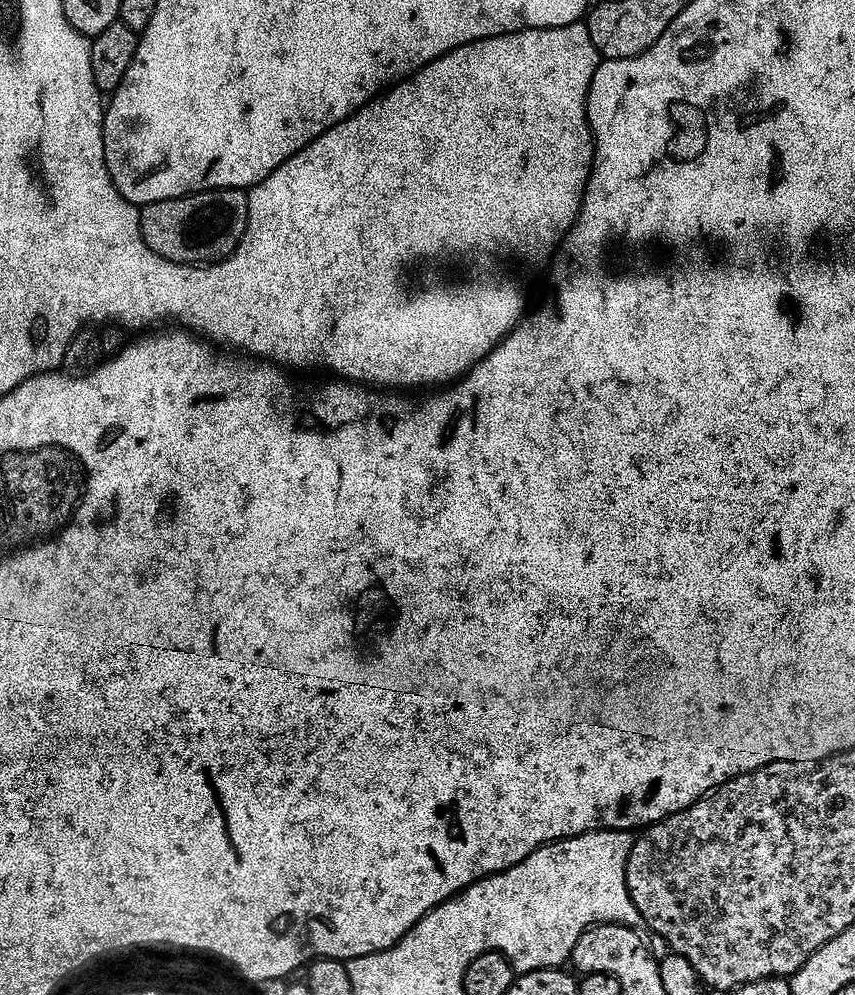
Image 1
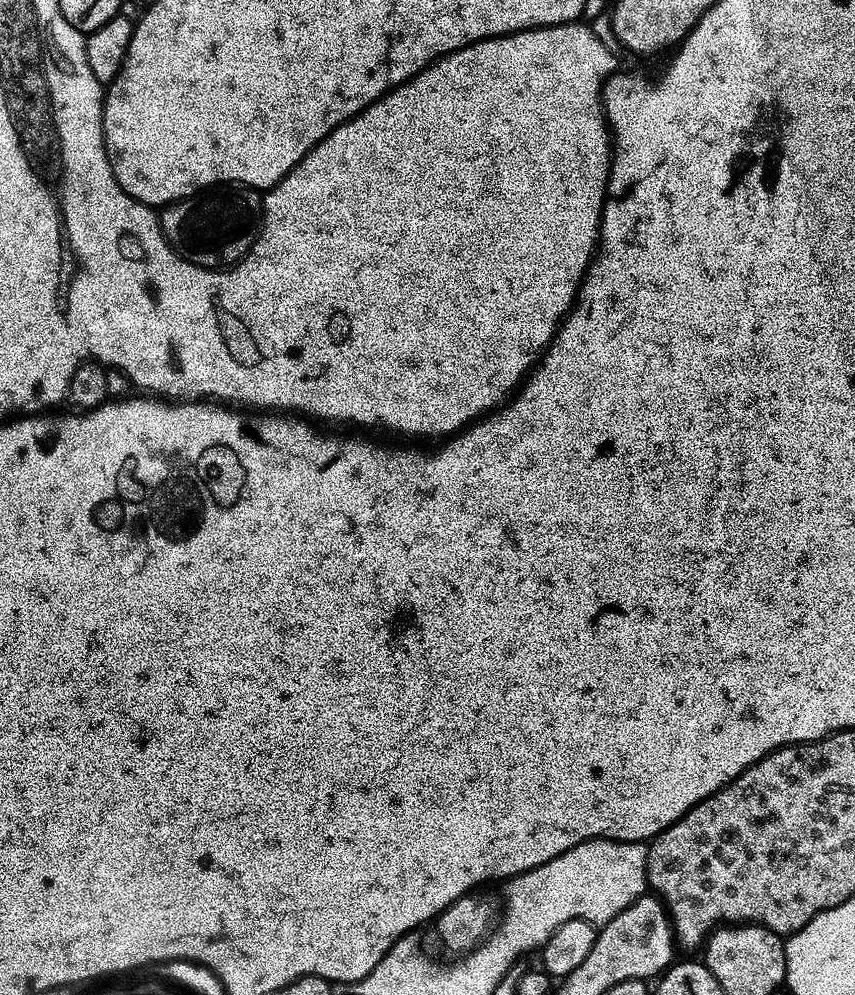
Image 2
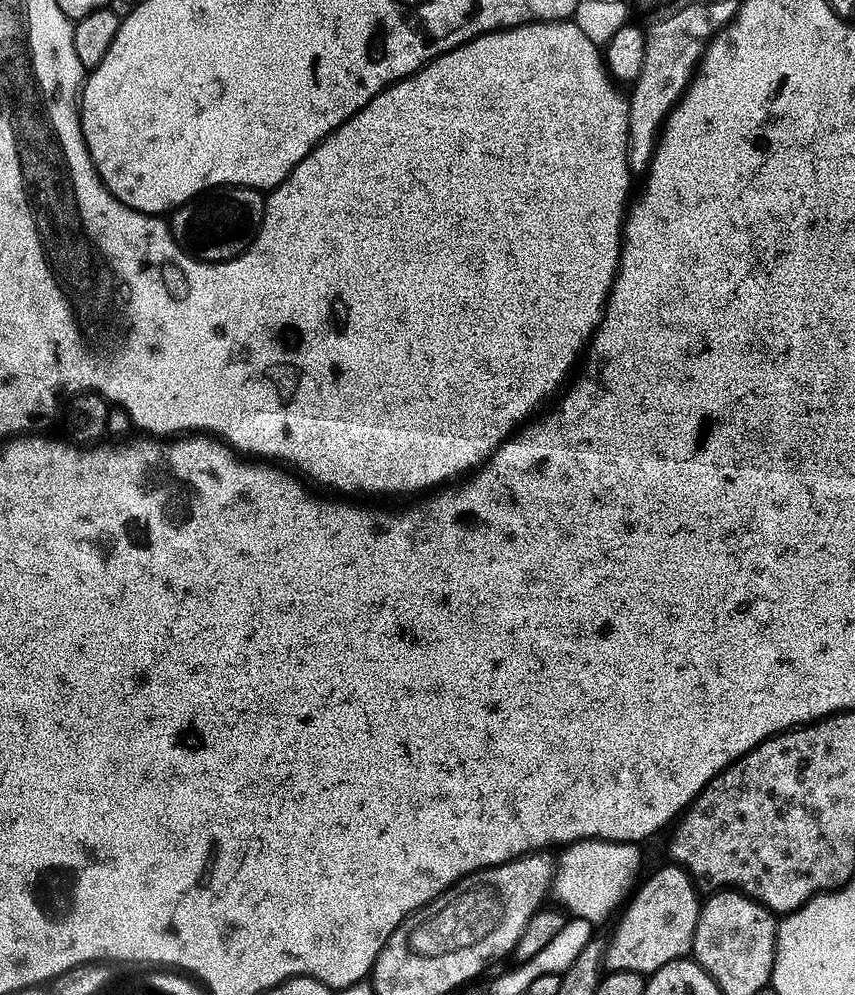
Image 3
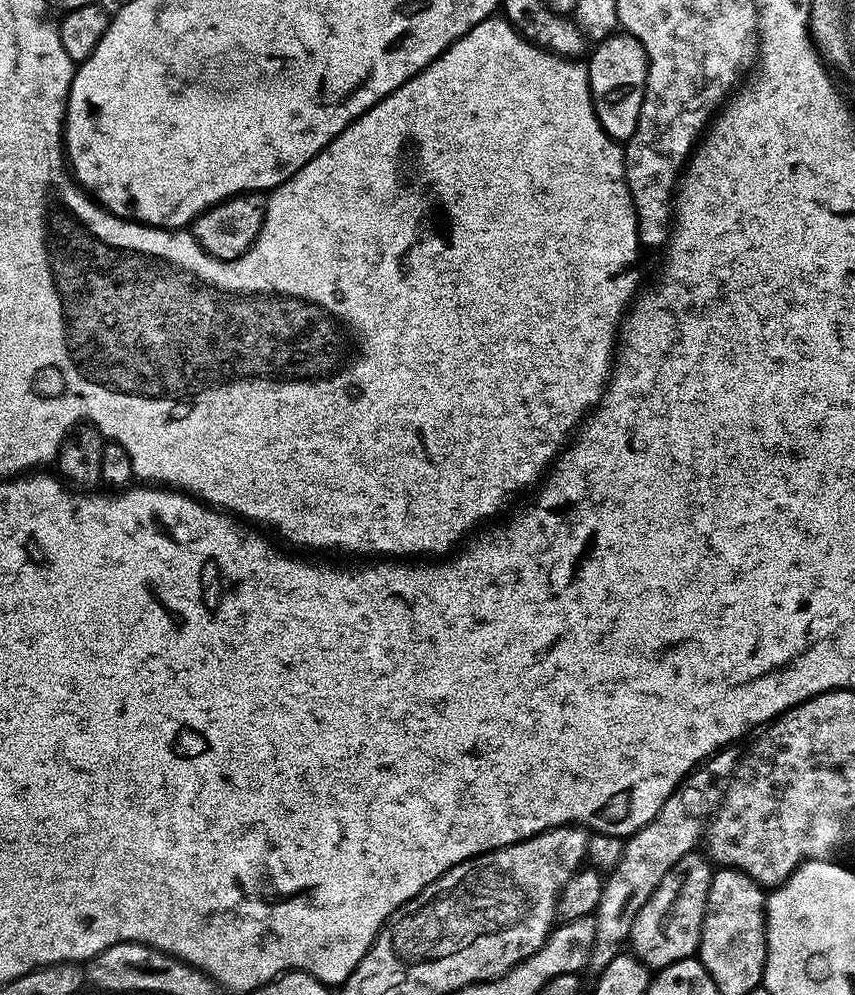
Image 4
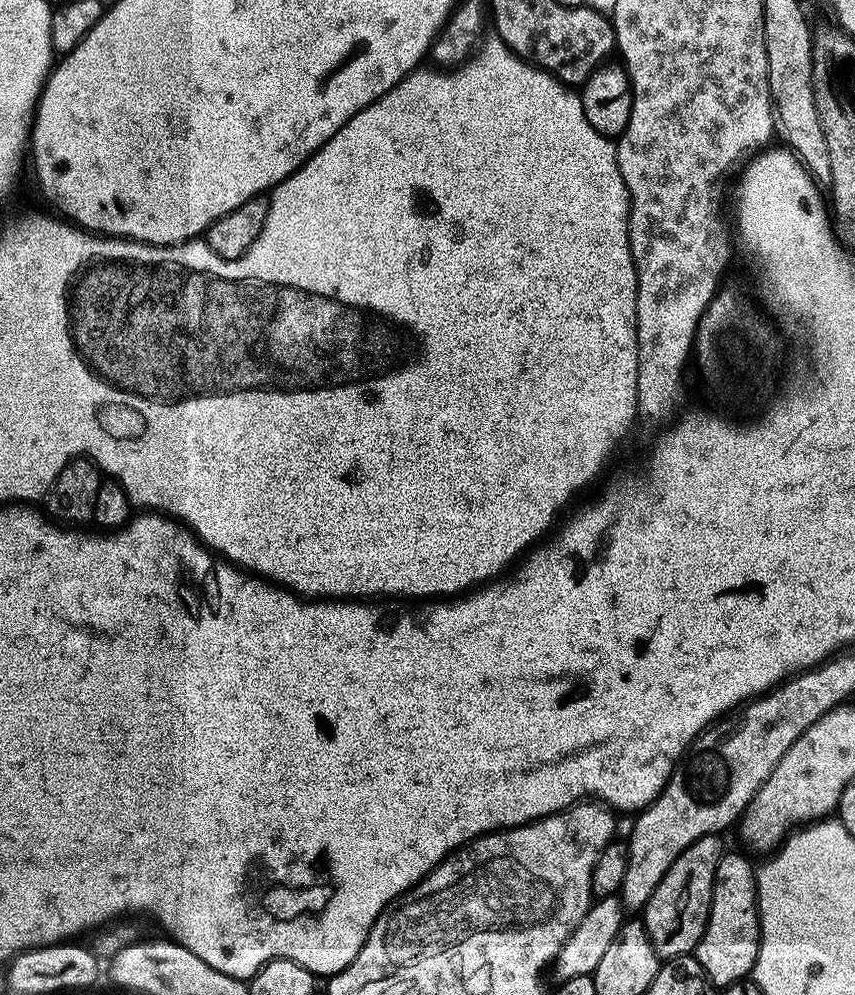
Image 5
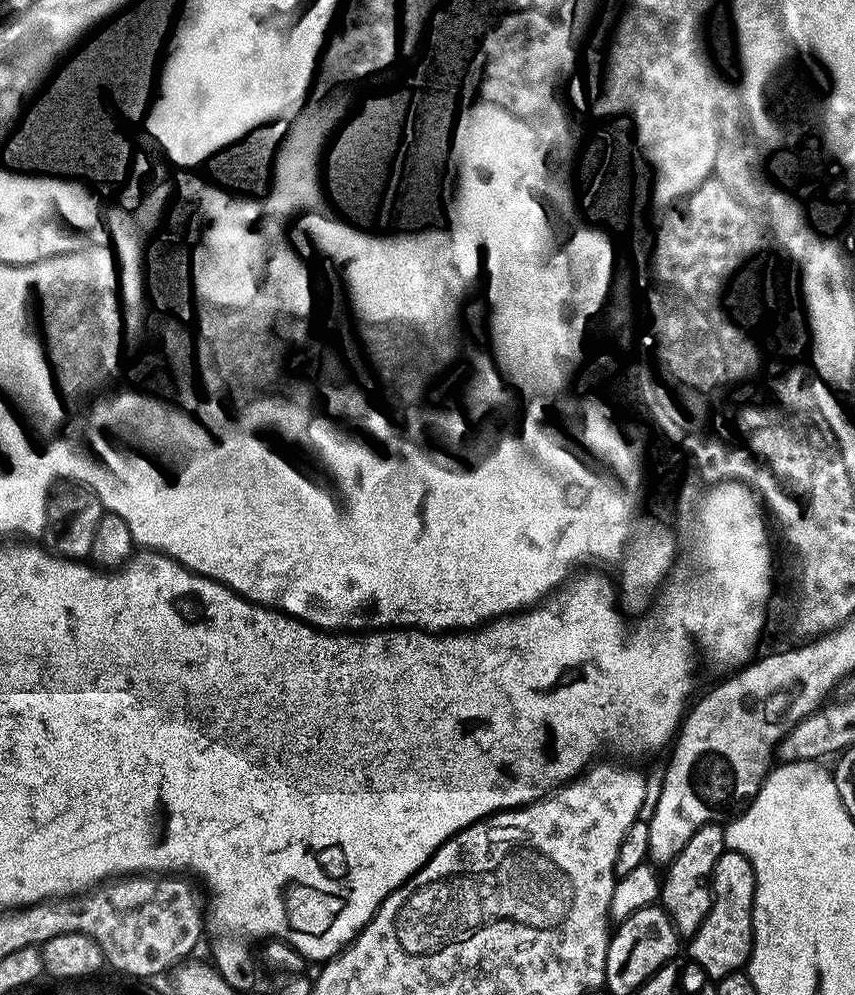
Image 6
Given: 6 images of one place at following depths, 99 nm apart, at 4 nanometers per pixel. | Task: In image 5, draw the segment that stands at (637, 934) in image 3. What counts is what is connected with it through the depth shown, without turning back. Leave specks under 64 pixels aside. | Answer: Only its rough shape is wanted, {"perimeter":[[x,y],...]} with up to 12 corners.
{"perimeter":[[720,836],[670,866],[642,920],[661,961],[692,956],[712,913]]}

